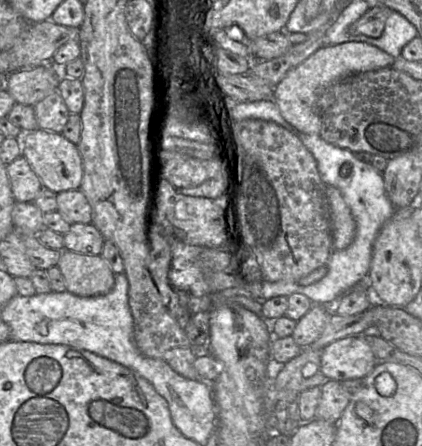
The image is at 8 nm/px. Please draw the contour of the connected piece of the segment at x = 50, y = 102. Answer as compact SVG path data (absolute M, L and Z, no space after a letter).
M58 91L51 93L33 106L39 129L61 133L70 112Z

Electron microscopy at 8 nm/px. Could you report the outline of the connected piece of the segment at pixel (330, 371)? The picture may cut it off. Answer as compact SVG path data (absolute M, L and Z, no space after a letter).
M364 335L347 336L331 342L322 350L320 361L323 374L339 382L365 377L378 362Z

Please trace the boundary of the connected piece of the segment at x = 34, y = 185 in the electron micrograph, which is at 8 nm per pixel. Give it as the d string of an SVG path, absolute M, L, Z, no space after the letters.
M22 155L6 166L6 172L15 202L33 202L43 189L40 179Z

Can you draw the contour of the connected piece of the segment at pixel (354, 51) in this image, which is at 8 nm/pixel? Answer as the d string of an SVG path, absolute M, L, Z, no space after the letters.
M365 42L326 45L290 70L274 87L272 99L276 102L283 118L297 131L310 135L319 134L321 129L321 91L349 75L392 67L394 59L380 48Z

